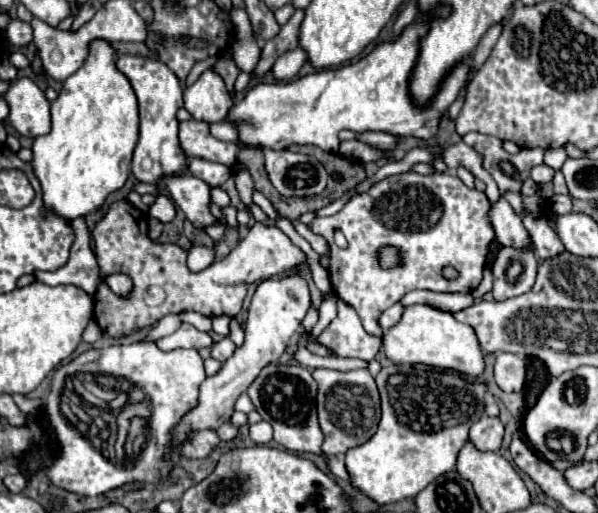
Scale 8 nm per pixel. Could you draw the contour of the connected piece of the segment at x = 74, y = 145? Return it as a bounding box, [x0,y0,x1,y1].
[32,40,138,220]

